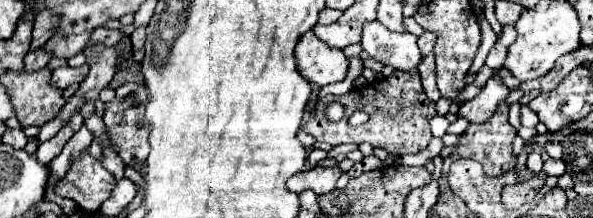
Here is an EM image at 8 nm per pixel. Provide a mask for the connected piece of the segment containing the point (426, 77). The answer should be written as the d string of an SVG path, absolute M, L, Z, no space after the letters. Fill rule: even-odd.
M428 54L422 64L418 66L418 72L422 76L422 86L424 86L424 92L430 100L438 100L440 98L440 92L436 88L436 66L434 66L434 54Z

